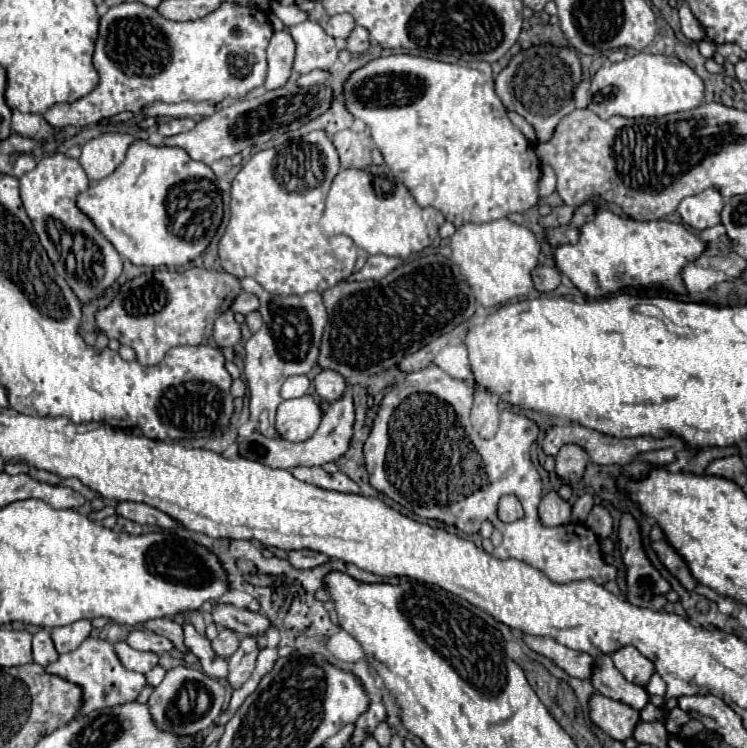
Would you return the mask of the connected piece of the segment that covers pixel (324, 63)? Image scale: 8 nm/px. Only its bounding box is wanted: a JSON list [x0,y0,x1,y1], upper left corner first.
[290,21,338,73]

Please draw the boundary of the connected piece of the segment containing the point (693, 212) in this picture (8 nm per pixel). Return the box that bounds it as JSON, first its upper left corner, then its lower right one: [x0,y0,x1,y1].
[678,189,722,231]

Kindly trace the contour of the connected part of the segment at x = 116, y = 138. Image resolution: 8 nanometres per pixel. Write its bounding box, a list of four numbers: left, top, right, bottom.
[80,133,134,181]

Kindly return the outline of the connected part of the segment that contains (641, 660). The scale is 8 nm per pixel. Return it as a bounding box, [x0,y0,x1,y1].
[612,645,654,687]

